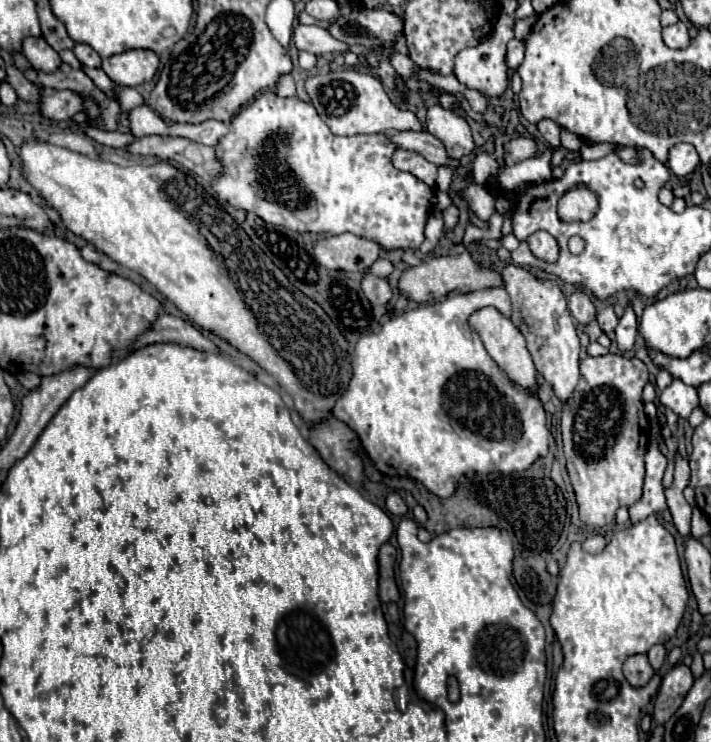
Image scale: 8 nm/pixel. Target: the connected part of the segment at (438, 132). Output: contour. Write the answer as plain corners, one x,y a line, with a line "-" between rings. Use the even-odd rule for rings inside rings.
432,105
426,113
426,127
434,137
438,137
446,145
448,155
460,159
474,151
472,133
462,115
446,111
440,105

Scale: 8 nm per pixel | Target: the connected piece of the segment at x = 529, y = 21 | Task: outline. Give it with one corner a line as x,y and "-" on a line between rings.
536,15
516,21
516,25
514,25
514,33
516,33
516,37
518,37
518,39
528,37
528,35
530,35
530,29
532,29
532,25
534,25
534,21
536,21

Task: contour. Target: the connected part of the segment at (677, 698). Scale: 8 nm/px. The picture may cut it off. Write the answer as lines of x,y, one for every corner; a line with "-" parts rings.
678,663
674,669
670,669
662,677
662,687
660,687
656,703
654,703
656,725
664,725
678,711
686,693
690,691
692,683
694,683
692,671
684,663

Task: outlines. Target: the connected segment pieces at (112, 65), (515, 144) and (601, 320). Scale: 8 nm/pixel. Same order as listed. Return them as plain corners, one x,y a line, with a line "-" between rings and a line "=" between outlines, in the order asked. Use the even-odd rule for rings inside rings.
132,49
102,61
106,75
120,87
138,87
154,79
158,71
158,55
146,49
=
518,137
518,139
512,139
508,143
508,155
506,155
506,165
514,165
518,161
524,161
528,157
534,155
536,151
536,141
534,139
524,139
524,137
=
606,305
606,307
598,313
596,319
598,319
598,325
602,327
602,331
604,331
606,335
612,335
612,333
614,333
614,329
616,329
616,325
618,325
618,317
616,317
612,305

